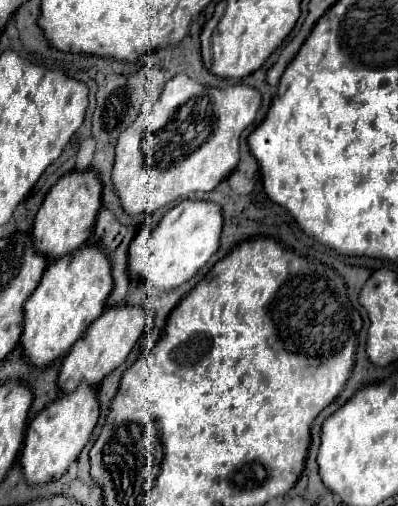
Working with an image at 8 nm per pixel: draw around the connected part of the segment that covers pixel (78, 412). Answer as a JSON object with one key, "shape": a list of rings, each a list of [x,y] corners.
{"shape":[[[81,384],[75,392],[61,396],[57,402],[51,402],[45,410],[41,410],[29,424],[25,444],[21,450],[21,466],[27,484],[35,486],[59,480],[67,472],[69,464],[77,460],[83,446],[89,442],[97,418],[99,418],[97,392],[87,384]]]}

